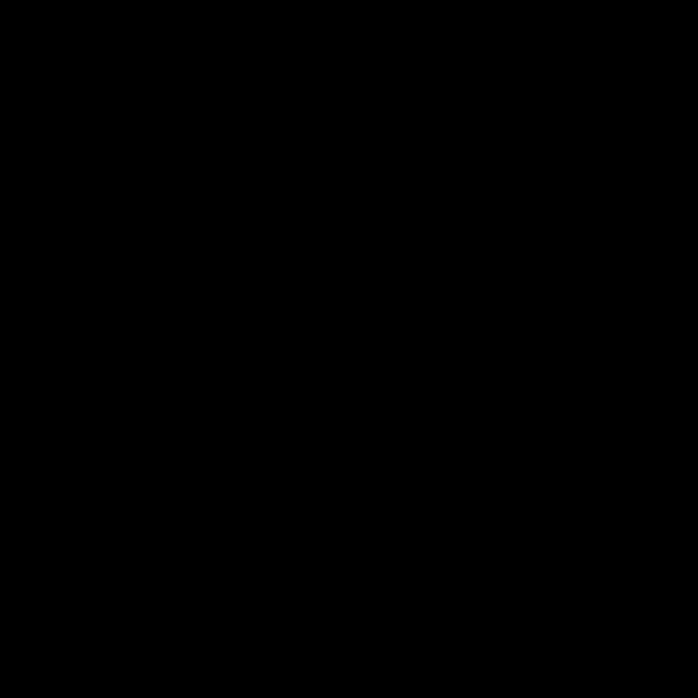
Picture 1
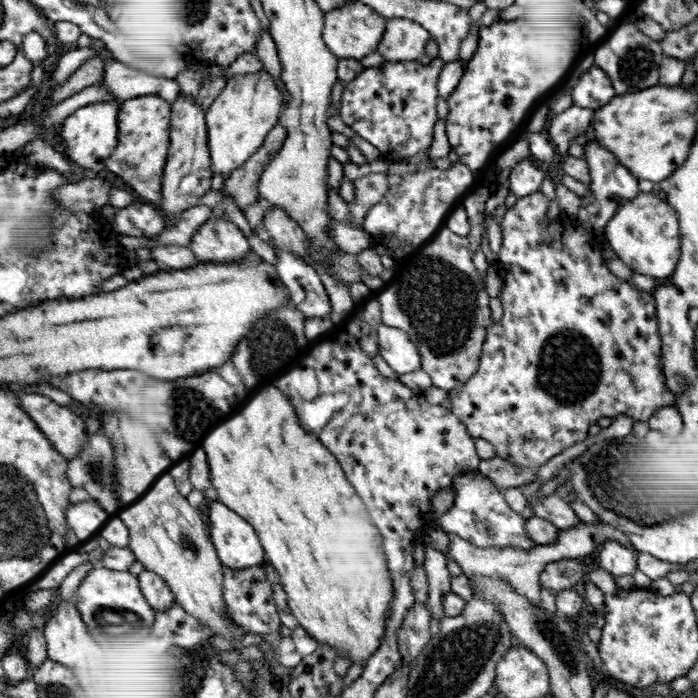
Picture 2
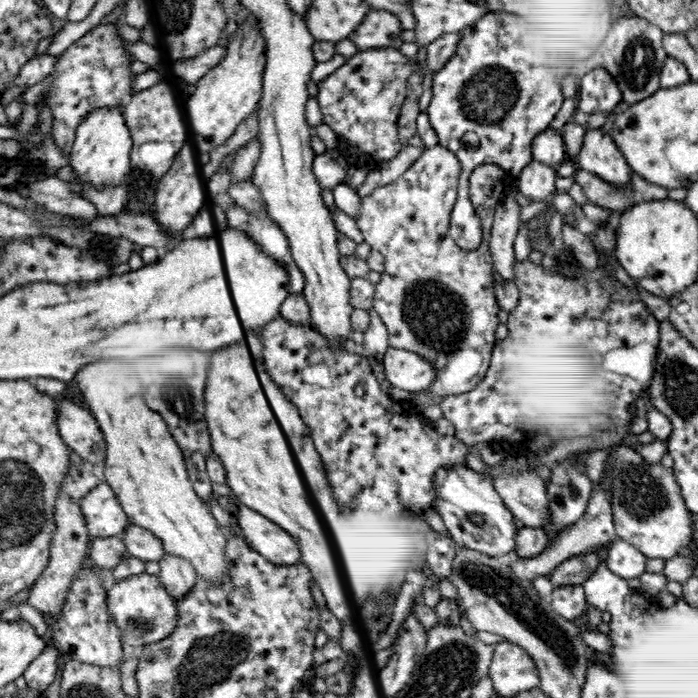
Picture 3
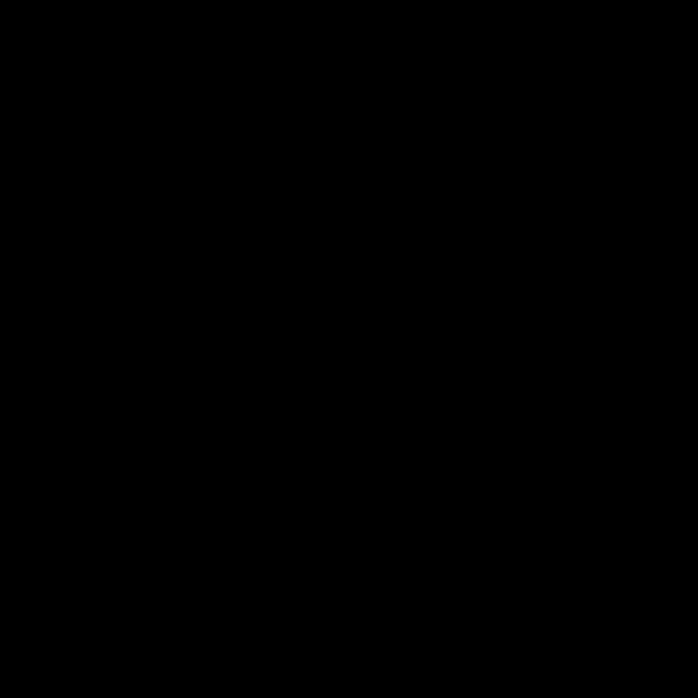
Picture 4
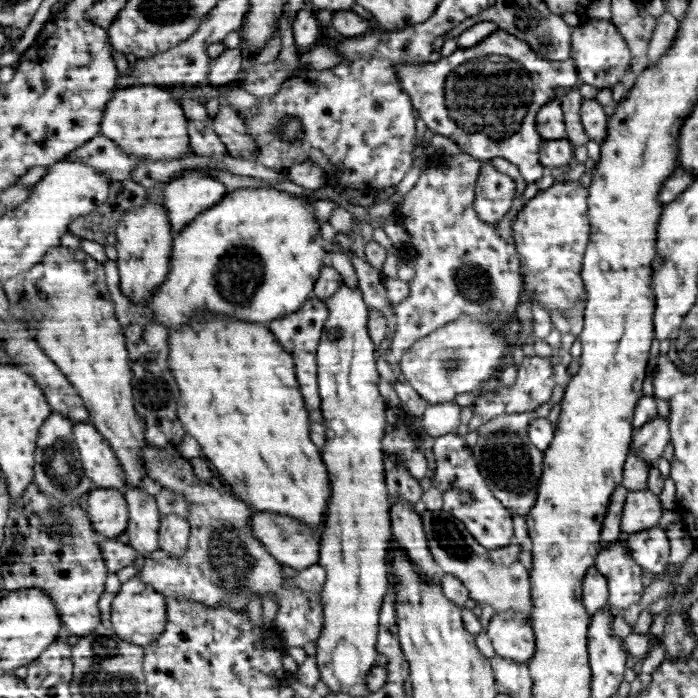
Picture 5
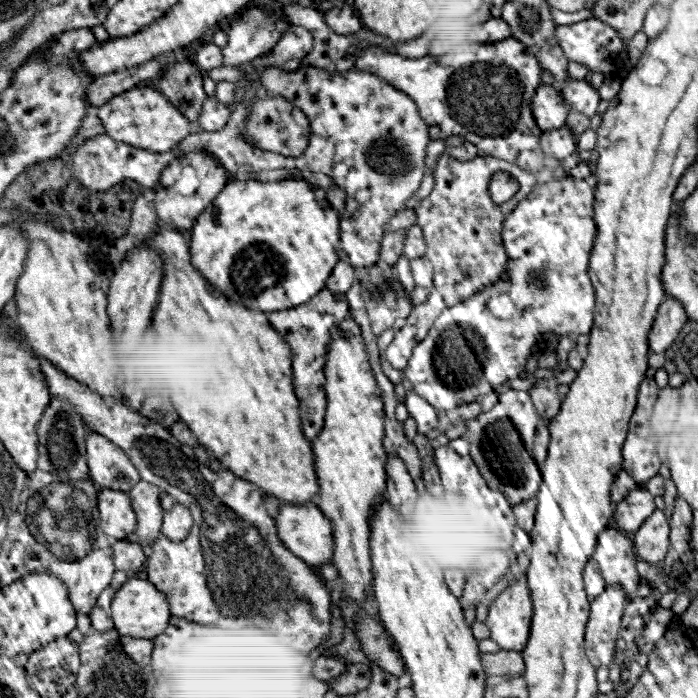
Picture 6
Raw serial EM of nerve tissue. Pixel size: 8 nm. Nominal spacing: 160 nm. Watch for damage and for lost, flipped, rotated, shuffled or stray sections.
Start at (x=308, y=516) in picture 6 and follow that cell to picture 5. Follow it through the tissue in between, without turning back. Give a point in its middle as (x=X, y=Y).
(x=293, y=542)

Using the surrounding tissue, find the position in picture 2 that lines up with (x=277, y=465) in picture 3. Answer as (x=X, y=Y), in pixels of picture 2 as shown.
(x=256, y=460)

